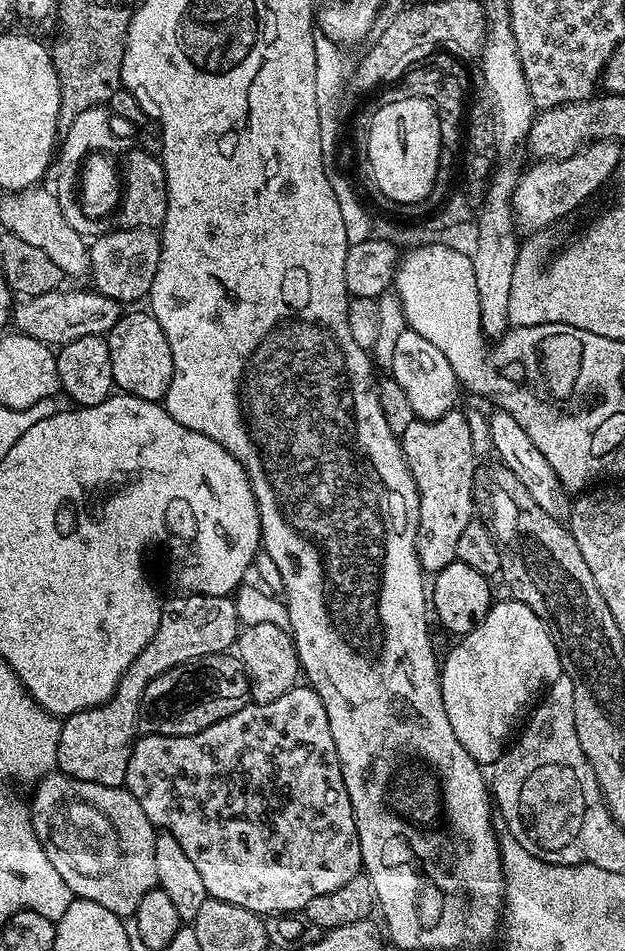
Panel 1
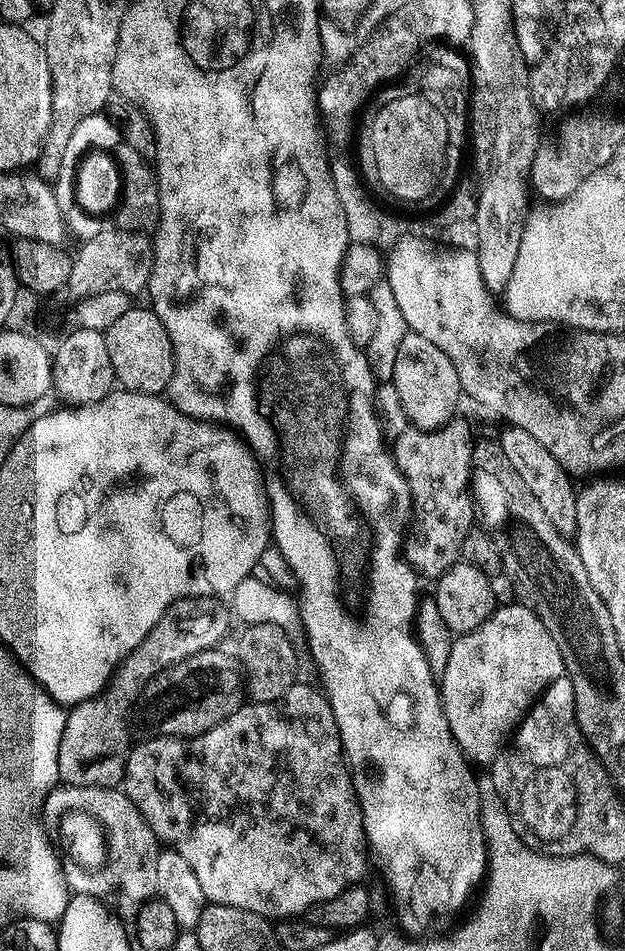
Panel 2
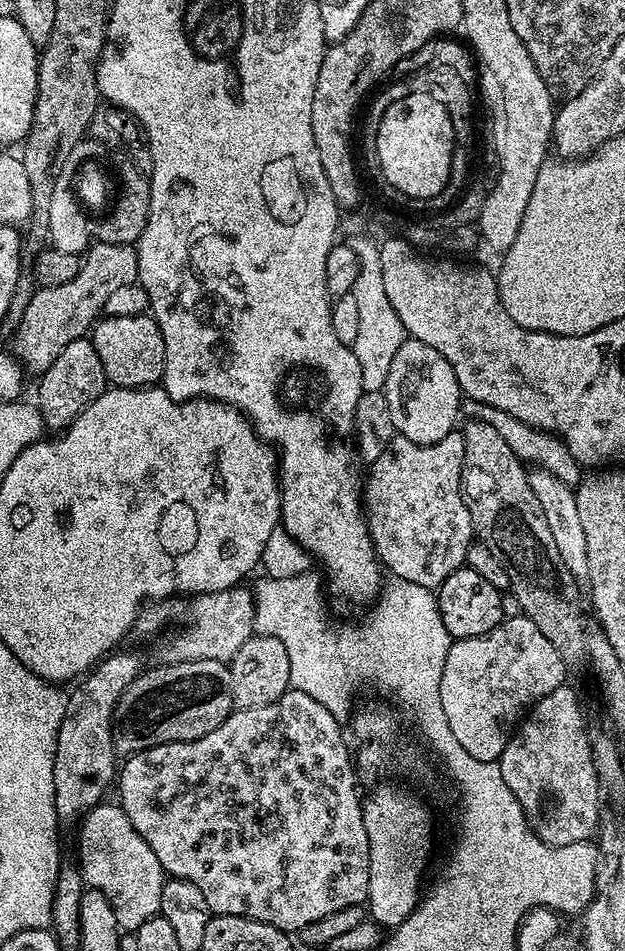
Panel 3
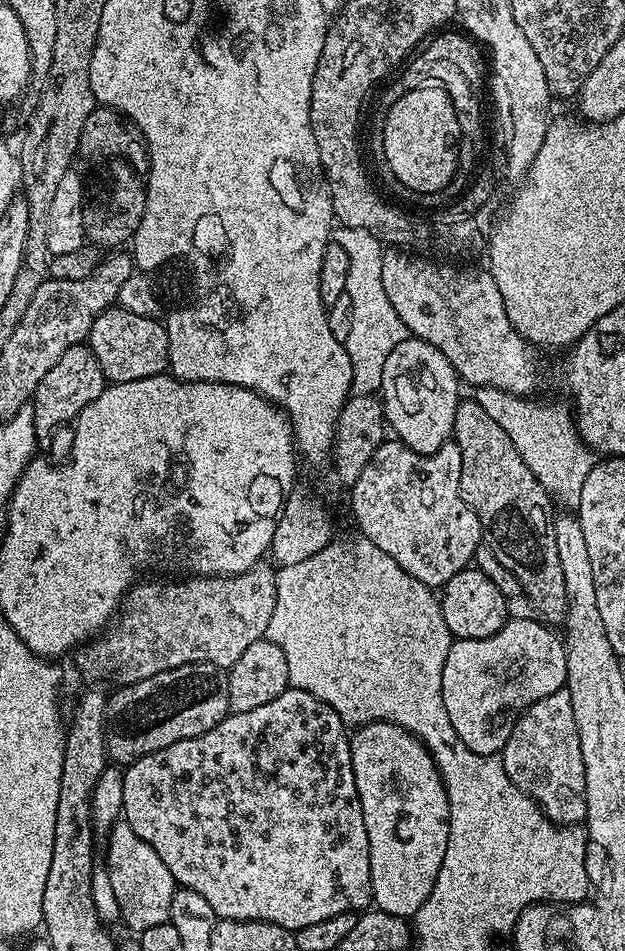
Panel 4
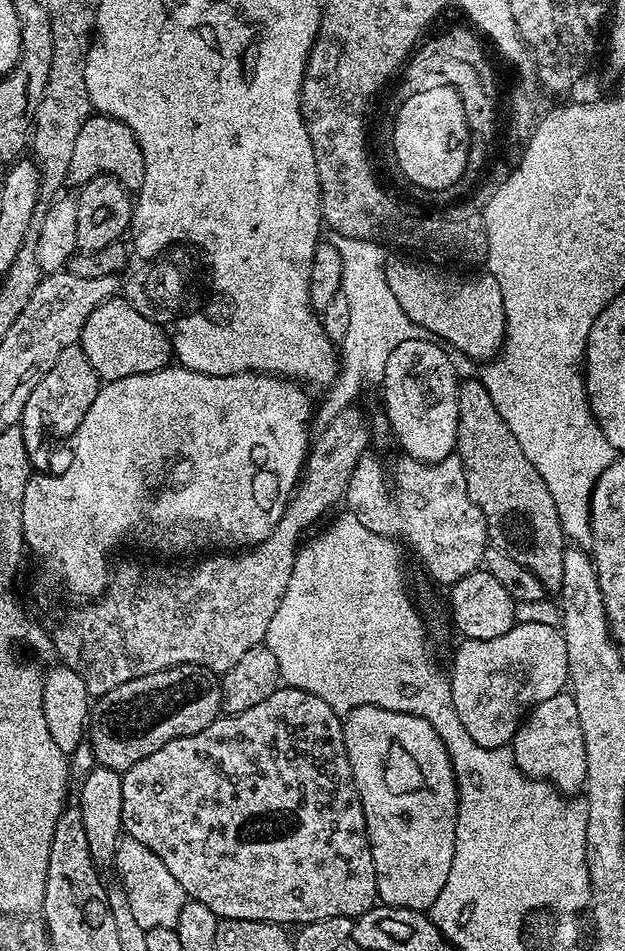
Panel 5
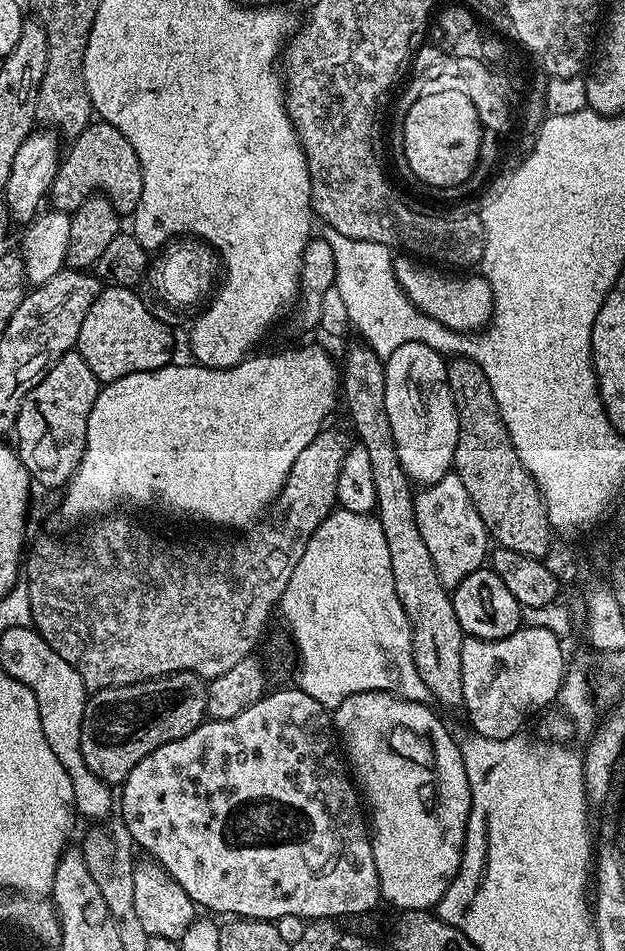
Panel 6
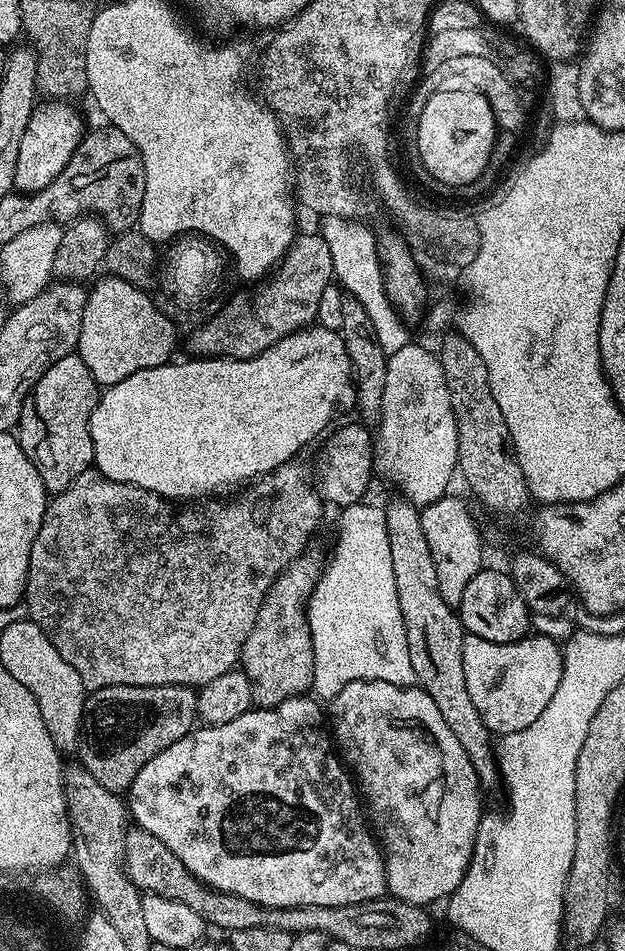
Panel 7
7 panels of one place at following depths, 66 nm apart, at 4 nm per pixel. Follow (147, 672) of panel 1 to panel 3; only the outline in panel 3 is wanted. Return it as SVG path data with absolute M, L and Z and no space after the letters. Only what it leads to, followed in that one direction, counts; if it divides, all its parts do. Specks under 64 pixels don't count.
M116 650L104 657L75 685L76 689L66 696L62 726L56 735L56 753L54 754L54 802L57 821L79 821L82 814L88 813L105 799L108 787L113 787L118 776L118 753L112 745L112 715L116 703L130 682L134 682L142 671L140 660L132 652Z

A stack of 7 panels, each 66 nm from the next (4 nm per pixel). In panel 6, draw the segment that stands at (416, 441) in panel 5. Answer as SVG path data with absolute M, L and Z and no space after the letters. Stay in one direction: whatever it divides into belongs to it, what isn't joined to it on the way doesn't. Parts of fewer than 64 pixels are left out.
M408 342L399 346L384 360L386 374L386 414L390 414L390 430L394 430L394 446L398 450L398 462L408 479L420 486L438 482L453 471L458 446L458 410L454 406L454 394L450 394L448 365L439 351L422 342Z

